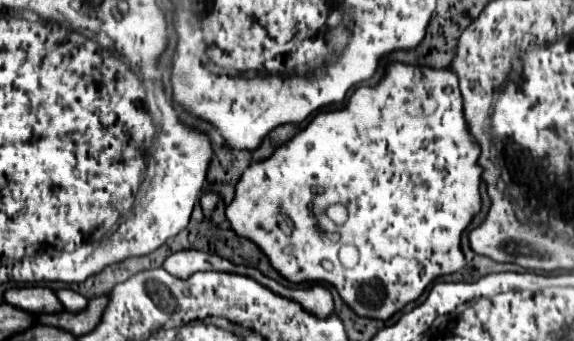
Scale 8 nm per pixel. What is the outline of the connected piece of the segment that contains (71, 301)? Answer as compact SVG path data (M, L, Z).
M60 289L60 291L56 291L56 295L60 297L64 309L70 311L70 313L80 313L88 305L88 299L86 297L82 297L80 293L74 293L70 289Z

